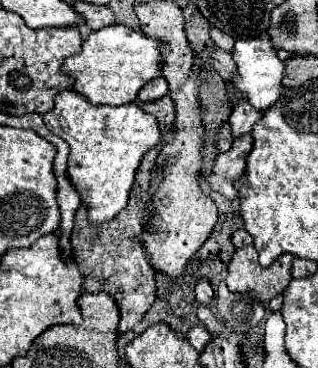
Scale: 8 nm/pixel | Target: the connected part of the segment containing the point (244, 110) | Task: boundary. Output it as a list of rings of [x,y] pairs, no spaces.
[[[236,103],[234,111],[228,119],[228,123],[232,127],[232,135],[240,137],[244,133],[250,133],[254,123],[258,123],[258,119],[262,119],[262,111],[254,111],[254,107],[250,107],[250,103]]]

